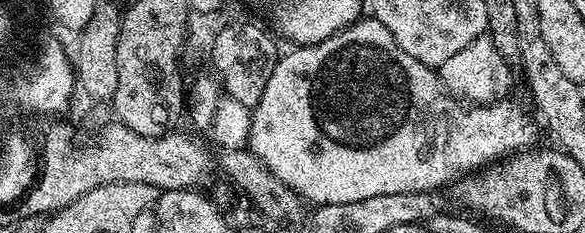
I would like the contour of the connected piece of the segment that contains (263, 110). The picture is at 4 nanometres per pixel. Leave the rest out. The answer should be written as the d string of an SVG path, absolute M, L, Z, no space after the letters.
M361 17L353 26L347 26L334 36L322 40L313 46L296 46L288 55L277 57L276 67L270 76L270 84L266 84L266 92L262 92L262 100L251 111L252 130L248 134L247 149L256 155L258 160L269 169L285 186L291 188L305 203L314 202L317 207L324 205L349 204L355 201L369 199L370 196L393 195L395 193L426 193L428 191L443 191L443 186L455 183L461 176L467 176L477 170L482 170L493 162L508 157L510 154L535 147L536 126L524 115L520 106L515 106L512 100L490 102L486 106L465 104L452 97L450 91L440 83L440 75L435 69L402 52L398 48L398 40L390 36L377 18Z

